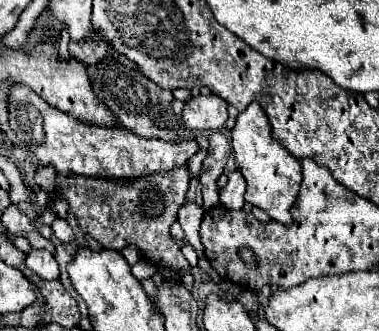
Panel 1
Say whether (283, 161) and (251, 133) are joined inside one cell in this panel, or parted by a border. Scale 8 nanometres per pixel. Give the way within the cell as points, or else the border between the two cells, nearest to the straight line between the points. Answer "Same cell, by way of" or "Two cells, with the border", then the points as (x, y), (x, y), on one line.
Same cell, by way of (266, 149)

